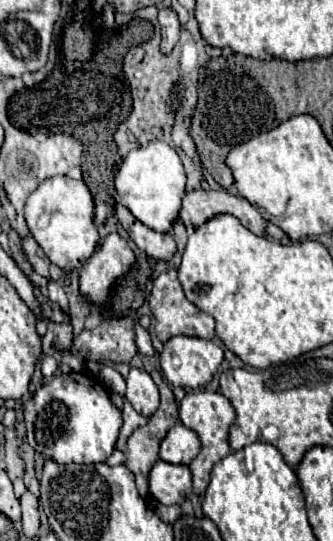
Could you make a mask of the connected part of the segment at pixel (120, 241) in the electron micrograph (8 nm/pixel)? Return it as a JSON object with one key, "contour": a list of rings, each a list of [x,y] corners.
{"contour":[[[117,232],[107,234],[101,240],[99,250],[83,264],[79,272],[79,290],[87,300],[105,304],[111,294],[111,286],[121,278],[135,262],[135,252],[129,246],[129,240]]]}

